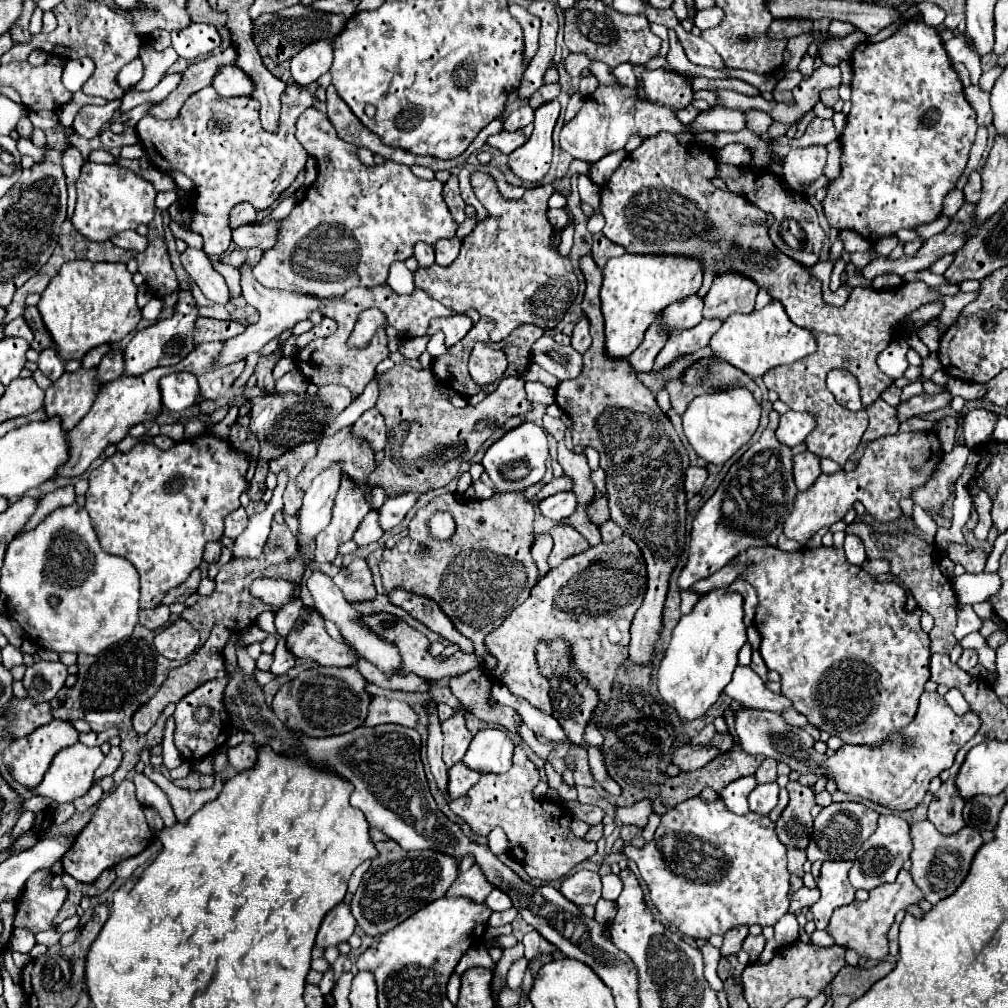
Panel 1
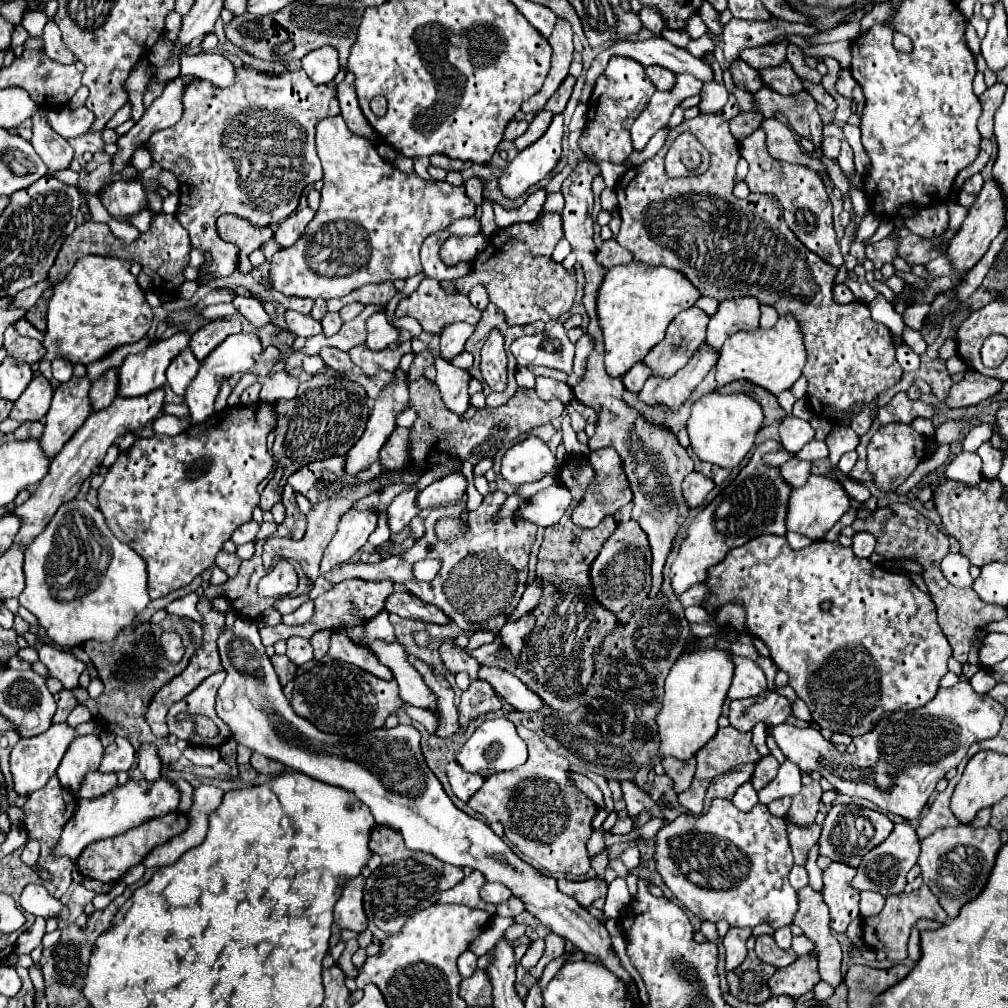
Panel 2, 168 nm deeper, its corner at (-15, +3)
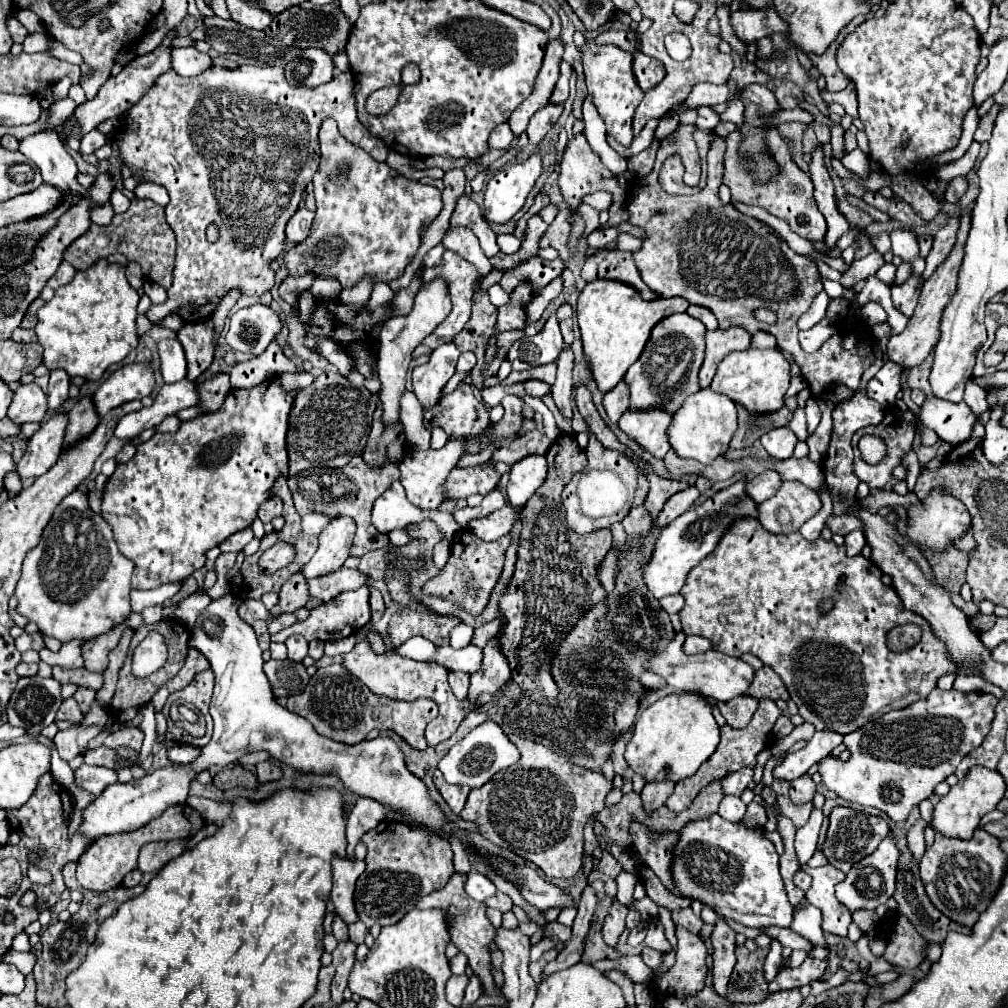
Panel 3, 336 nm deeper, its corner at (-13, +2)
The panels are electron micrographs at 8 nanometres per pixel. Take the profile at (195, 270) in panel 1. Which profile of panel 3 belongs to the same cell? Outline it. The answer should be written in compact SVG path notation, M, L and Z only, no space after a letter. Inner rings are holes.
M250 305L230 317L226 343L234 351L260 355L266 351L268 343L280 333L280 327L280 319L270 307Z

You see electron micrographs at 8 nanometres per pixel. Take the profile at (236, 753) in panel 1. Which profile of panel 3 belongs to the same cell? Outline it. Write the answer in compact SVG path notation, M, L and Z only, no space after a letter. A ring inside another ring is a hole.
M272 759L268 761L262 761L256 765L256 777L260 783L266 783L266 781L276 781L282 777L282 771L280 771L280 765L274 763Z

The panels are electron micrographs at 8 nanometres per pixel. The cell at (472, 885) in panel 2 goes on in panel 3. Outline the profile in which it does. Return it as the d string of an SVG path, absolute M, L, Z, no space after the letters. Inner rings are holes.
M456 873L454 879L450 879L446 883L446 887L422 897L418 901L418 909L444 909L450 915L450 935L452 935L452 943L468 957L470 967L474 971L474 977L480 979L484 993L486 995L502 995L502 989L496 985L494 975L492 975L492 951L490 945L494 943L494 935L496 935L496 927L492 927L492 923L486 917L486 905L480 901L474 901L466 895L464 891L464 883L466 883L466 875Z

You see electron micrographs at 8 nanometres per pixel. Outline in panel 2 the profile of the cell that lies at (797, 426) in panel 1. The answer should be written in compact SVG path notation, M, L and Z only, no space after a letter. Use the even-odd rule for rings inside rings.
M788 416L780 422L780 444L790 454L796 454L804 444L808 444L814 438L814 430L806 420Z

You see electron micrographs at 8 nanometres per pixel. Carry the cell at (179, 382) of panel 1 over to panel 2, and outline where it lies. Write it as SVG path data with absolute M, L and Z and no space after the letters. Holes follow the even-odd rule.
M184 348L184 352L180 352L180 356L172 360L172 364L166 370L166 376L168 376L168 384L174 390L174 394L184 396L184 390L196 376L198 368L200 368L200 362L194 358L190 348Z

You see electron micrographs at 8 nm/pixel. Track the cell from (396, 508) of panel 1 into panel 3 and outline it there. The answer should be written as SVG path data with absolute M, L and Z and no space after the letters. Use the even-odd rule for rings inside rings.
M492 463L476 465L476 467L464 467L464 469L452 469L444 483L444 491L448 501L452 499L466 499L474 493L486 495L496 487L500 481L500 473L492 469Z

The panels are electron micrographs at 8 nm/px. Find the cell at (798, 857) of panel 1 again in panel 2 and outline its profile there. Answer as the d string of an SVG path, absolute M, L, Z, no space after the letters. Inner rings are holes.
M786 818L786 830L788 830L788 842L790 842L790 848L792 848L792 856L794 856L794 862L798 866L804 866L806 864L806 856L808 856L808 850L818 842L820 838L820 826L818 824L812 824L808 828L798 828L798 824L792 824L788 822Z

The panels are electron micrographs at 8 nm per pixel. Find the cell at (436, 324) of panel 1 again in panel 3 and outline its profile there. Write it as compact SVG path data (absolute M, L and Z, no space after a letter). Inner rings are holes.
M452 341L442 343L432 351L430 361L424 367L416 367L412 371L414 393L420 399L424 409L430 409L438 401L442 387L456 373L458 357L460 357L460 351Z

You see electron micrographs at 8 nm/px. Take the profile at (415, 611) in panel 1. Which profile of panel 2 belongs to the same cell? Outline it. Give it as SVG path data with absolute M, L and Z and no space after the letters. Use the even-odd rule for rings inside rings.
M392 592L392 596L388 596L388 600L384 604L384 610L398 614L400 618L412 618L412 620L434 622L434 624L450 622L450 618L440 608L426 604L408 592Z

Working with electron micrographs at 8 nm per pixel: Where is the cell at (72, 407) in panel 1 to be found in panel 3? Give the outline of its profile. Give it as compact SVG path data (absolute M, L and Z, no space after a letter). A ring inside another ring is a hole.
M52 413L52 417L40 425L40 431L28 439L28 449L24 457L18 461L18 475L26 477L40 477L44 475L56 461L64 443L68 417L66 413Z

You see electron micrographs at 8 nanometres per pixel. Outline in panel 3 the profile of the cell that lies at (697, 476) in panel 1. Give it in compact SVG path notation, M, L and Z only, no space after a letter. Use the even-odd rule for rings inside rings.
M690 485L690 487L684 489L684 491L674 493L674 495L666 501L662 513L658 515L656 527L664 527L664 525L672 523L676 517L680 517L684 511L688 511L688 509L696 503L698 497L700 497L700 491L698 491L694 485Z

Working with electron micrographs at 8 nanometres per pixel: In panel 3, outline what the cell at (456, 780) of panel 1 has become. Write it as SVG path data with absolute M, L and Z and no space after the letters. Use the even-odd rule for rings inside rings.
M438 769L434 771L434 783L440 789L442 797L446 799L446 803L452 807L452 811L454 813L460 813L464 809L464 805L466 805L470 787L468 785L450 785L450 783L446 783L444 781L444 775Z

